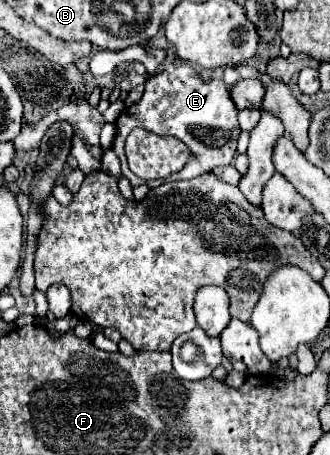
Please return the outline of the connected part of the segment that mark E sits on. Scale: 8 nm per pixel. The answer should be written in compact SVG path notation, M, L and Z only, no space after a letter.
M173 61L161 73L151 75L151 79L147 79L145 83L145 93L141 101L123 109L115 125L117 125L117 137L113 143L113 151L121 159L121 171L131 181L133 187L145 183L137 175L133 175L125 157L125 139L133 127L145 127L147 131L157 135L173 135L179 141L187 143L187 147L191 149L191 159L187 159L181 171L169 175L167 181L193 179L197 175L209 173L217 165L229 165L235 157L237 137L241 133L237 123L237 109L229 97L227 85L215 79L203 81L199 73L183 61Z

